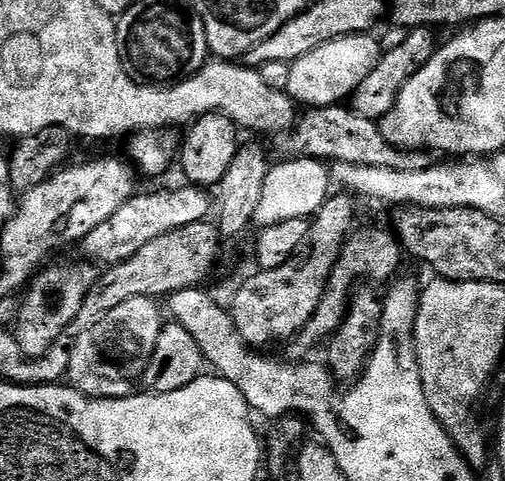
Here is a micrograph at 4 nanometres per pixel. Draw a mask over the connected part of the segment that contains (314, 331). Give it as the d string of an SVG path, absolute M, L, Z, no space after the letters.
M382 227L355 230L342 246L340 257L330 274L330 280L326 282L326 291L322 294L320 305L302 328L300 339L306 343L325 344L331 335L337 333L338 327L344 321L350 296L356 287L354 282L357 279L375 279L378 283L389 284L399 274L397 271L402 267L402 255L404 256L404 248L398 242L397 234L393 230L385 231Z

